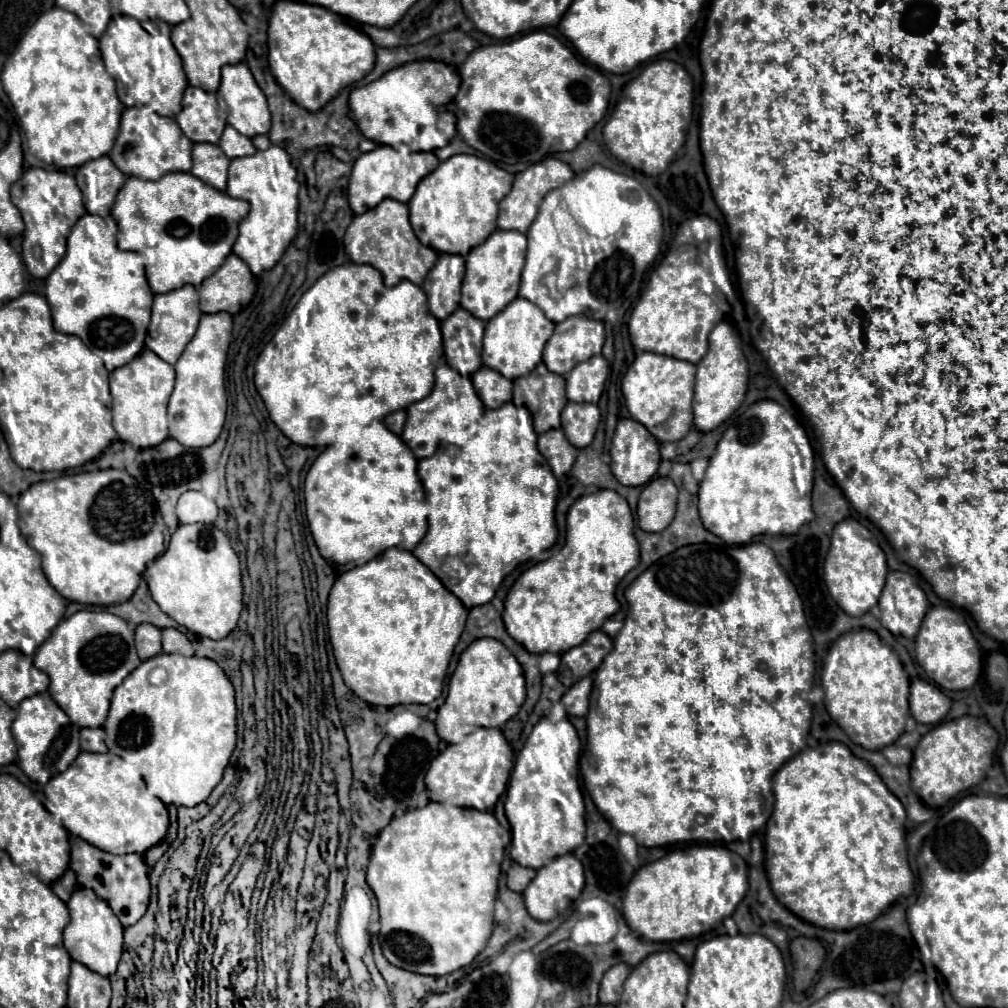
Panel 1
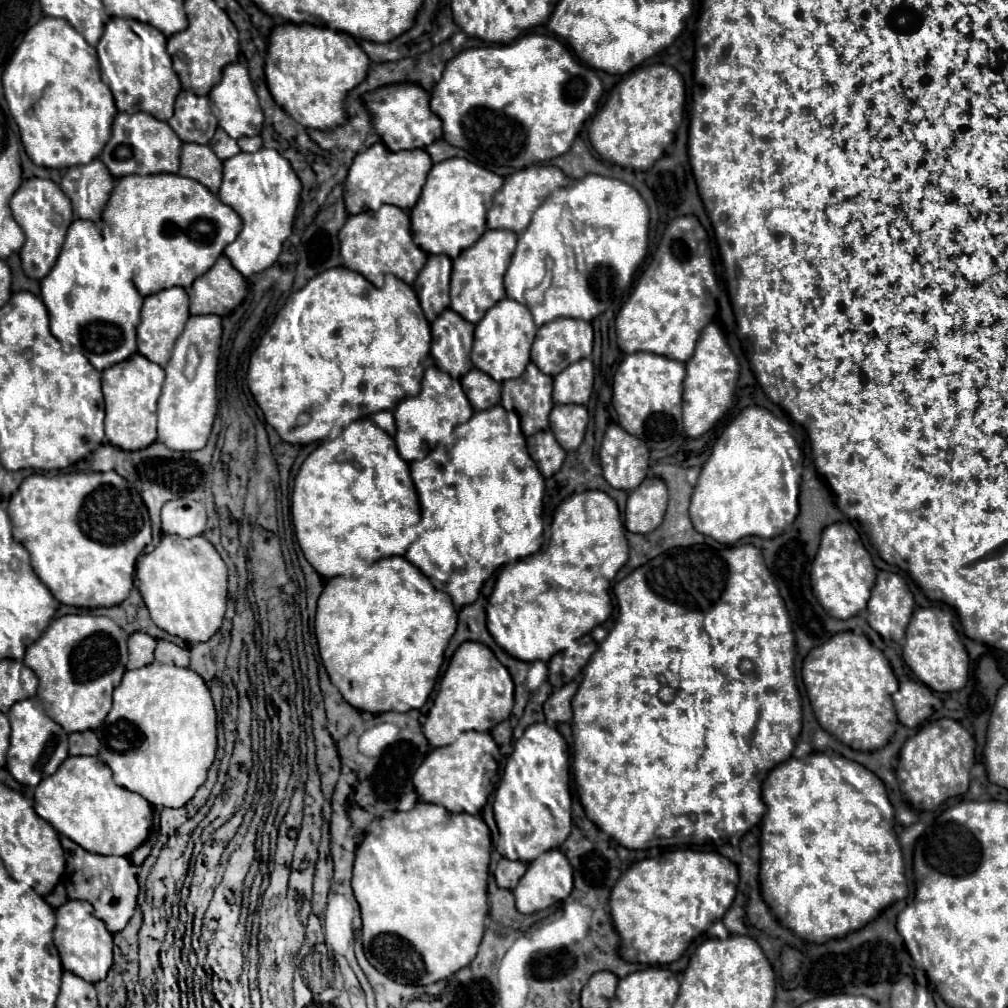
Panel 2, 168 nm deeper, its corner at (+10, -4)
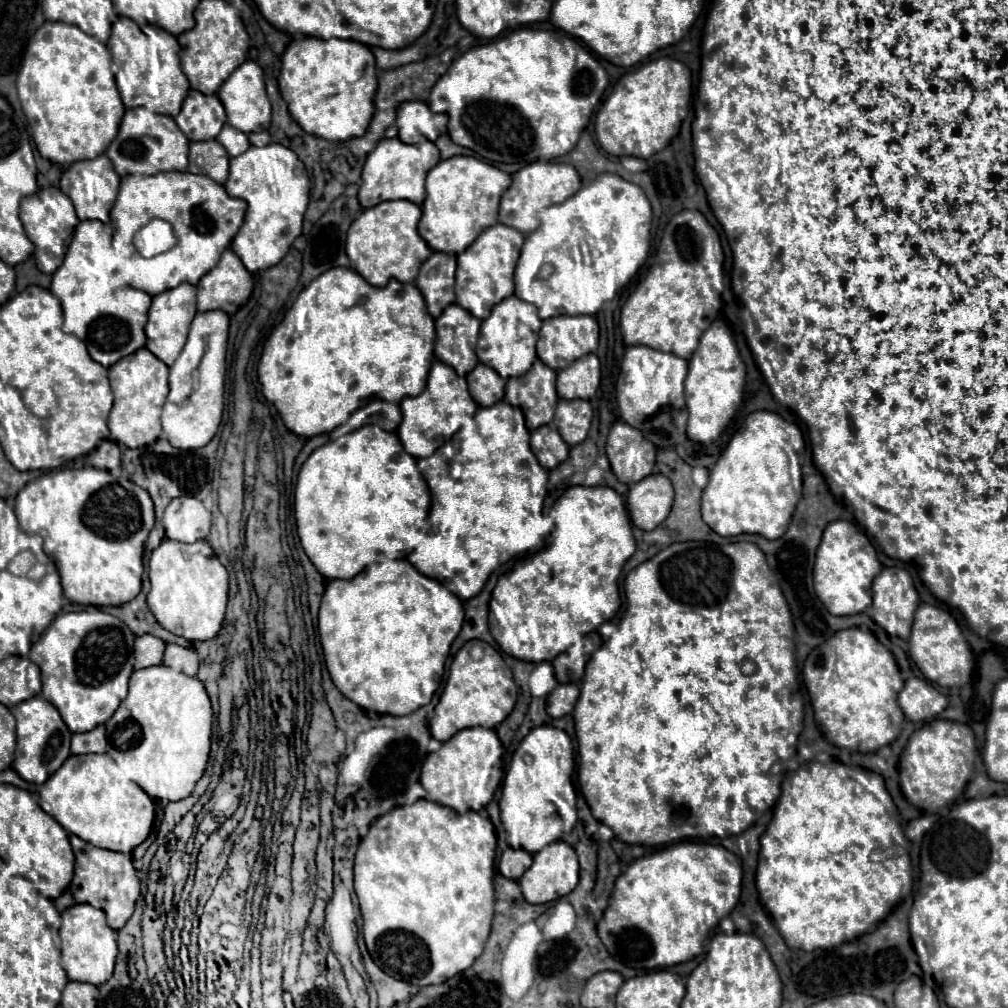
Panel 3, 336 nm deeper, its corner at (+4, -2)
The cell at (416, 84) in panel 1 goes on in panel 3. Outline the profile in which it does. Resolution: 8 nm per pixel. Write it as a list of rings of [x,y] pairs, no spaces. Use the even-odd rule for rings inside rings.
[[[407,102],[399,108],[399,138],[407,144],[437,140],[447,132],[447,116],[435,114],[425,102]]]

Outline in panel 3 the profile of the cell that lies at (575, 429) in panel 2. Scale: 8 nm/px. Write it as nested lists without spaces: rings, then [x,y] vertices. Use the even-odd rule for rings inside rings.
[[[559,400],[553,424],[569,446],[585,440],[591,426],[593,410],[587,400]]]

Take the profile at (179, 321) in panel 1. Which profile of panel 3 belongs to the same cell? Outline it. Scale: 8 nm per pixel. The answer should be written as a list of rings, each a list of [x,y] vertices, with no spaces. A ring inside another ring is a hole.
[[[181,284],[173,290],[161,292],[153,298],[153,304],[149,308],[149,320],[145,324],[145,334],[147,334],[147,344],[145,348],[151,350],[159,360],[163,360],[167,366],[171,366],[179,352],[185,346],[189,324],[195,318],[197,308],[195,308],[195,286],[191,284]]]

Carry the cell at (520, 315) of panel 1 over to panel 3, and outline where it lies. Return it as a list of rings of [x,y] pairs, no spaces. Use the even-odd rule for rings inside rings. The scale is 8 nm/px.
[[[509,296],[501,300],[491,316],[481,322],[481,332],[479,332],[479,342],[477,342],[477,356],[483,364],[495,368],[499,376],[503,378],[513,378],[525,374],[531,364],[535,362],[535,344],[537,344],[537,332],[541,328],[541,318],[537,314],[537,308],[533,304],[527,304],[519,300],[517,296]]]

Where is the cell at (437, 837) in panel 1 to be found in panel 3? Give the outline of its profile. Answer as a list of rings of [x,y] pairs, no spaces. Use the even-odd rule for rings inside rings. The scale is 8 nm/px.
[[[417,800],[411,806],[399,806],[391,812],[379,816],[367,836],[361,840],[357,852],[355,852],[355,894],[359,898],[361,916],[363,916],[363,938],[367,944],[367,950],[373,958],[373,962],[389,976],[415,984],[415,986],[429,986],[429,984],[443,984],[447,978],[467,970],[483,952],[483,946],[487,942],[491,920],[495,914],[495,894],[493,894],[493,860],[496,858],[497,838],[491,820],[479,816],[475,811],[465,814],[453,812],[451,808],[445,808],[441,804],[429,802],[429,800]]]

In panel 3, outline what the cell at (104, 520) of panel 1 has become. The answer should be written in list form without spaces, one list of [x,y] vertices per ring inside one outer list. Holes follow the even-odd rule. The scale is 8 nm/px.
[[[61,468],[29,482],[15,500],[19,526],[29,536],[43,538],[43,550],[59,568],[63,594],[83,606],[121,606],[133,600],[141,590],[143,576],[143,544],[155,524],[153,500],[127,476],[113,476],[99,468]]]

